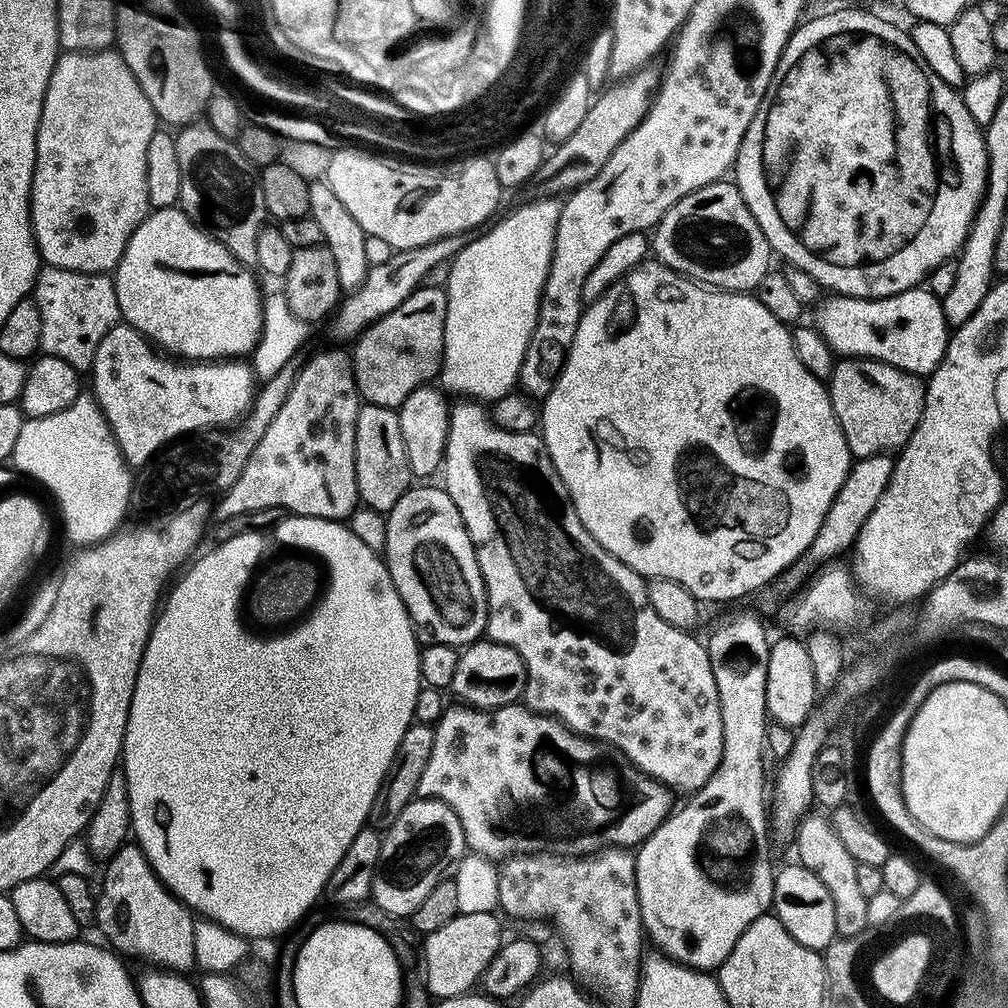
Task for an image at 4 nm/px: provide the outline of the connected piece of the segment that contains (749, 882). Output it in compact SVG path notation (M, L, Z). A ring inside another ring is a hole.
M732 612L712 632L712 637L706 640L710 666L714 670L714 682L718 682L718 702L722 710L722 734L724 738L724 750L718 764L718 770L710 774L710 778L701 788L687 797L688 804L675 809L671 816L650 834L644 843L635 849L636 872L637 872L637 894L638 904L641 906L641 920L644 923L644 931L649 941L657 944L659 951L667 956L669 960L677 964L685 964L687 968L695 968L698 972L711 973L719 970L722 962L730 958L730 950L738 946L738 938L759 916L765 915L772 907L772 895L774 894L774 867L772 860L768 857L768 840L770 841L770 812L766 807L766 784L764 788L764 756L766 757L766 741L768 739L768 726L770 717L766 706L766 666L770 658L770 636L764 633L764 624L752 612Z

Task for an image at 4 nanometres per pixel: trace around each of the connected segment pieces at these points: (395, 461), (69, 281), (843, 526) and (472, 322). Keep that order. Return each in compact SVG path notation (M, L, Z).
M361 403L357 414L356 472L359 499L375 512L391 512L398 498L408 491L414 477L408 468L406 446L402 446L402 426L397 409Z
M43 265L36 276L32 298L42 319L39 349L47 356L62 358L76 371L89 371L98 342L121 319L115 279L109 273L78 272Z
M888 454L861 457L853 463L842 484L842 489L835 495L835 501L827 511L818 534L815 535L814 542L808 547L804 556L793 563L780 577L778 584L781 584L783 590L788 592L786 594L799 591L814 571L841 557L838 555L844 551L847 553L855 545L857 535L865 524L866 518L873 512L874 506L878 504L878 499L881 498L889 484L893 466L893 457Z
M540 199L544 200L524 204L521 208L514 209L509 216L501 215L487 229L489 232L485 236L480 236L477 240L469 239L447 269L449 270L448 284L446 283L448 305L442 381L444 380L443 387L449 393L457 392L457 397L471 398L477 402L491 402L508 395L517 387L520 367L538 318L540 295L544 289L546 274L550 270L554 254L554 234L558 230L560 217L559 199Z

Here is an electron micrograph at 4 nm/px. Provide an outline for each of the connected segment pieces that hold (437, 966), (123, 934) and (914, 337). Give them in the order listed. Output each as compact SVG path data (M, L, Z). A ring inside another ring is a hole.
M495 911L482 914L460 913L446 926L427 933L422 940L423 983L428 985L429 997L445 1000L471 993L484 971L498 954L502 945L500 920Z
M126 842L121 848L106 861L103 865L104 881L101 882L100 888L98 884L98 895L96 898L96 919L94 921L95 927L100 927L100 932L109 940L107 943L111 945L117 953L123 954L125 957L133 956L136 960L145 960L148 966L156 970L167 970L169 972L178 972L181 974L191 973L191 968L195 969L198 964L198 920L191 908L185 906L182 901L175 896L168 887L164 885L154 874L154 870L150 866L150 862L146 858L146 854L140 849L135 842Z
M917 286L877 300L863 300L853 296L829 295L815 305L816 320L814 326L826 338L832 351L844 358L863 358L881 360L903 372L909 372L921 378L931 376L932 371L942 362L950 335L950 325L944 317L942 300L927 287Z

